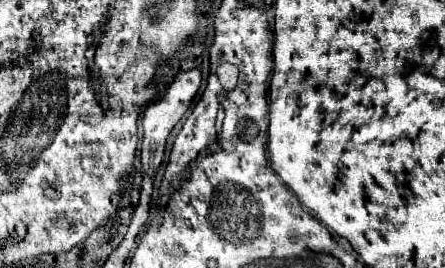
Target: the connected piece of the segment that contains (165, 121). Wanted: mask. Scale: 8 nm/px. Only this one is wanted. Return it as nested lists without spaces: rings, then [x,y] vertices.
[[[187,70],[187,72],[179,72],[173,80],[173,84],[165,90],[165,94],[155,100],[153,104],[147,106],[145,116],[143,116],[143,142],[141,142],[141,162],[143,162],[143,170],[145,170],[145,184],[143,184],[143,196],[141,202],[135,210],[149,210],[149,200],[151,200],[151,180],[153,174],[159,170],[163,156],[165,156],[165,142],[169,132],[173,130],[173,126],[183,118],[183,114],[187,112],[187,108],[191,106],[197,90],[201,86],[201,72],[199,70]]]

